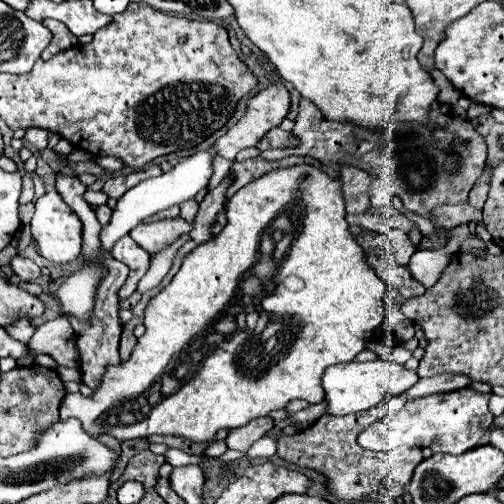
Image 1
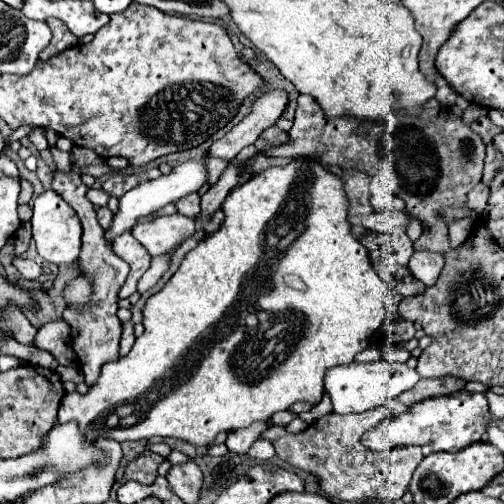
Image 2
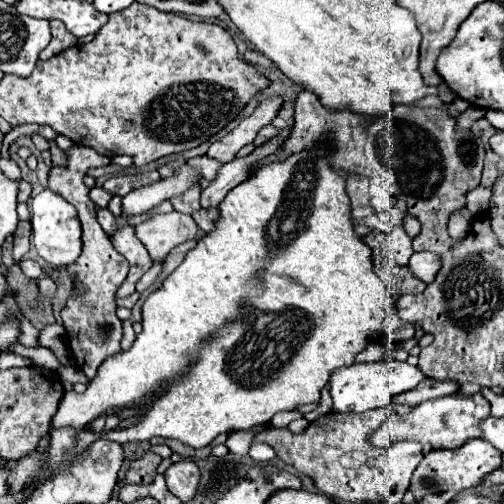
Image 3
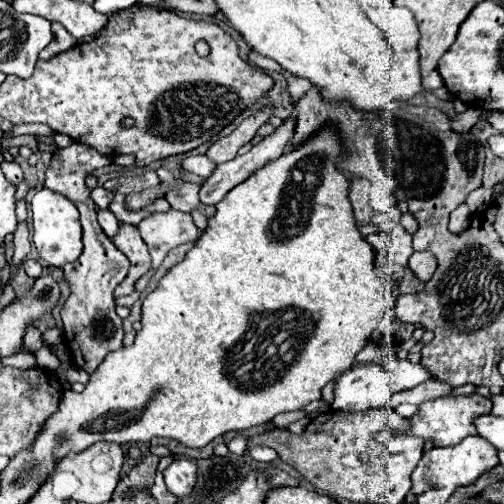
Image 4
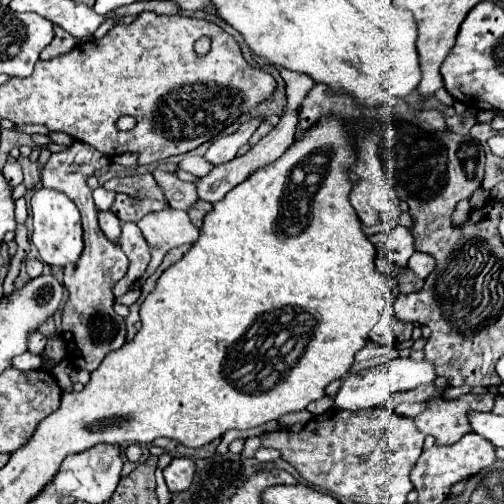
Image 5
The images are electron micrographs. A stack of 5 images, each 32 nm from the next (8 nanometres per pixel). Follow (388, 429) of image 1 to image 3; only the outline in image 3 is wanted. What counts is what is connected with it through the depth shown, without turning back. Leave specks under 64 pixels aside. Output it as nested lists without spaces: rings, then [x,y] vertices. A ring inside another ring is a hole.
[[[450,394],[436,400],[426,400],[412,408],[410,414],[402,416],[398,422],[384,422],[378,430],[374,430],[368,436],[368,442],[376,448],[386,450],[388,446],[402,442],[402,440],[414,440],[420,444],[432,444],[434,450],[456,450],[468,439],[481,438],[480,422],[490,416],[490,404],[482,394]]]

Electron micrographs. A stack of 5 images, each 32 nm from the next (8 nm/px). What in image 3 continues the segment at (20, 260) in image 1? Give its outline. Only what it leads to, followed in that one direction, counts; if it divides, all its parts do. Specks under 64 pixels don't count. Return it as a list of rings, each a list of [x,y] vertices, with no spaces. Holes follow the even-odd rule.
[[[18,260],[16,264],[22,268],[24,276],[30,278],[30,280],[38,280],[42,276],[42,272],[44,272],[42,266],[38,262],[34,262],[34,260]]]

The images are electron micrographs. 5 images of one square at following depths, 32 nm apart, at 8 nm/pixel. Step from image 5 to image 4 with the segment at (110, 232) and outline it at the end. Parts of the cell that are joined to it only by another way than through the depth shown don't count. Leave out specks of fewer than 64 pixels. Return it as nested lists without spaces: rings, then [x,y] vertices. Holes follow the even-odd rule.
[[[98,210],[98,222],[100,222],[100,226],[102,226],[102,230],[106,232],[108,238],[114,238],[116,236],[120,224],[118,224],[116,216],[110,210]]]

